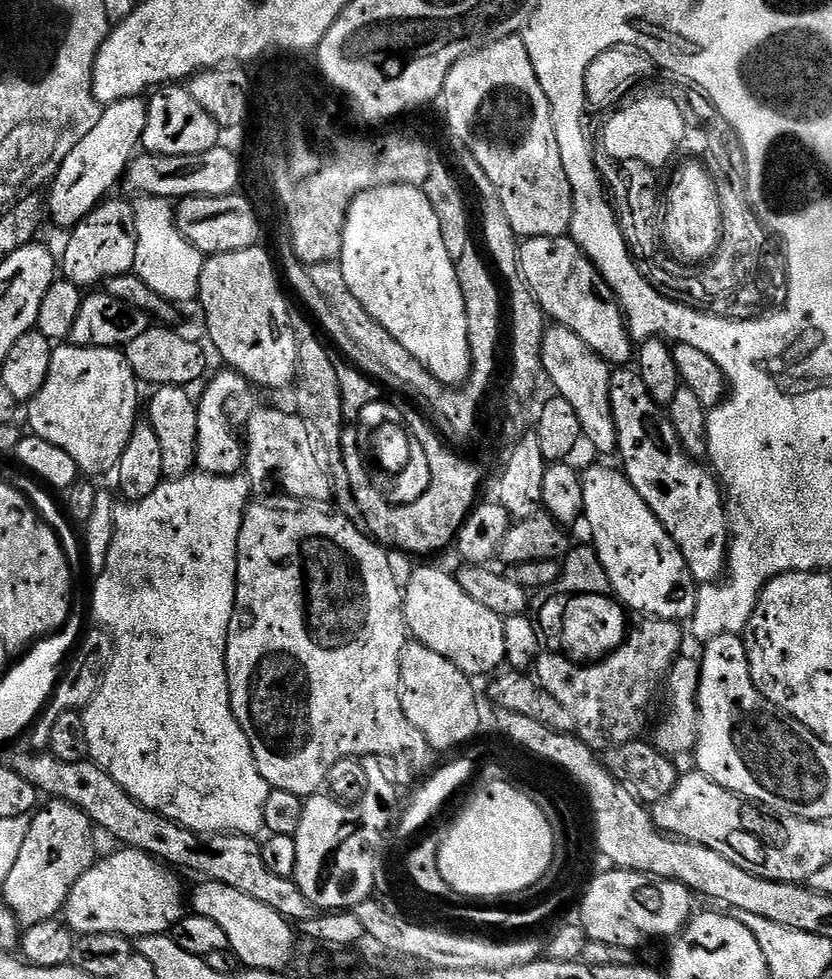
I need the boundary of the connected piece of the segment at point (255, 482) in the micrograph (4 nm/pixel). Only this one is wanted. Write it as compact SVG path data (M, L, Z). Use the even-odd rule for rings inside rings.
M260 408L257 412L249 414L248 425L242 428L242 436L246 441L244 454L246 475L249 484L257 493L284 491L286 495L293 496L296 500L308 500L304 502L331 501L333 499L334 480L328 477L323 462L316 457L316 448L312 445L314 436L310 431L310 425L302 417L296 415L295 411L283 412L280 408Z

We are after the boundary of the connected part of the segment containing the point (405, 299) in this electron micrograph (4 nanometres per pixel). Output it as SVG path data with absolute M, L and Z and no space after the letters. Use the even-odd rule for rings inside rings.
M397 183L394 185L382 185L378 189L360 192L353 197L347 207L347 212L344 214L344 237L342 238L342 250L340 251L338 263L342 270L342 275L346 278L346 286L350 286L350 294L354 294L354 298L358 298L358 302L362 302L362 306L366 306L370 318L377 320L394 339L402 342L402 346L406 350L410 350L410 354L414 358L418 358L420 365L439 384L460 386L469 379L469 373L472 370L472 351L470 350L468 331L466 330L466 302L462 298L462 286L456 277L456 261L450 258L448 247L442 238L440 219L423 188Z

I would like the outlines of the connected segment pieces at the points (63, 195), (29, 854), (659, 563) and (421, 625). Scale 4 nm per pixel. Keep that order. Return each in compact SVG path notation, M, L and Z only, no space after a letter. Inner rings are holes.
M138 96L119 100L104 108L98 126L94 126L94 130L90 130L90 134L86 134L70 154L66 154L62 166L51 177L52 189L48 192L48 200L46 196L46 212L50 220L61 224L64 230L71 229L93 212L115 184L121 183L128 164L141 151L147 113L147 99Z
M49 799L47 803L32 816L30 834L26 834L26 842L22 842L22 851L2 890L3 903L24 926L57 919L70 898L70 890L74 890L74 882L98 859L96 844L91 840L92 819L65 800Z
M612 468L583 469L584 514L588 528L592 531L591 547L595 548L602 566L612 583L612 590L617 600L632 612L644 612L647 616L657 616L663 620L677 622L691 621L696 609L698 581L690 574L686 558L670 538L668 531L658 522L658 518L646 506L646 502L634 490L623 471Z
M416 568L408 576L408 584L403 585L404 594L404 623L408 625L411 639L415 643L434 650L434 654L442 654L458 670L462 670L470 678L476 676L491 677L499 664L506 661L506 634L504 633L504 620L494 610L486 610L486 606L474 602L462 586L458 586L455 575L451 571L443 572L440 568Z

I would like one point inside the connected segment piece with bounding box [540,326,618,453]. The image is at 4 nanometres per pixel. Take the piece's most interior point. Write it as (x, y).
(580, 375)

